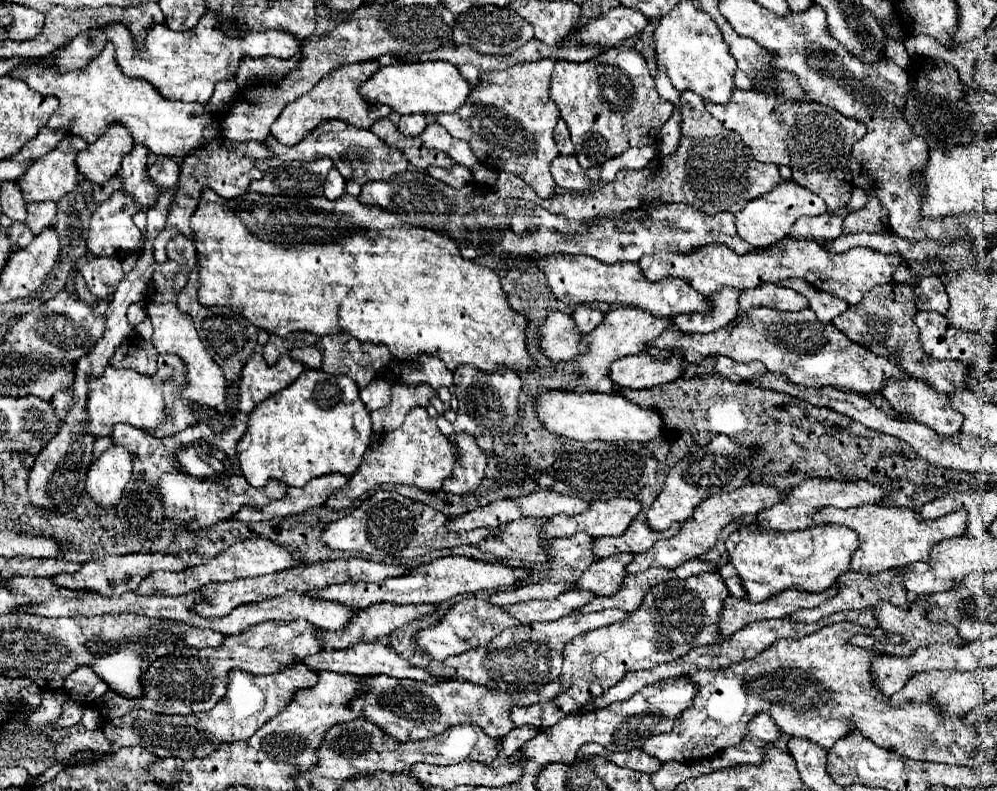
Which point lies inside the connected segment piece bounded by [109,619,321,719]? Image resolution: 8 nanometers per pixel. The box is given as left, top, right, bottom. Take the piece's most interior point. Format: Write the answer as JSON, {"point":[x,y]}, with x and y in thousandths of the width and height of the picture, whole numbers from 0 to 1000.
{"point":[192,860]}

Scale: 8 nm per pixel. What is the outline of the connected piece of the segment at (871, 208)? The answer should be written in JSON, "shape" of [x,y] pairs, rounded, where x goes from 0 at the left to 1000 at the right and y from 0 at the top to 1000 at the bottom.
{"shape":[[[880,249],[872,252],[870,262],[858,269],[852,269],[846,279],[846,295],[884,295],[892,292],[892,272],[890,262],[882,257]]]}

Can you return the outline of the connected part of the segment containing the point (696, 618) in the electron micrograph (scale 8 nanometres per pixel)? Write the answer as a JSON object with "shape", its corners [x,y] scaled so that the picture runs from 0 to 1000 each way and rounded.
{"shape":[[[721,724],[695,727],[691,732],[671,732],[671,737],[659,737],[659,742],[651,745],[643,767],[627,783],[627,788],[615,788],[611,793],[603,793],[599,798],[591,798],[575,808],[575,813],[567,815],[565,823],[565,851],[563,861],[569,863],[569,874],[563,874],[549,891],[535,894],[515,894],[513,906],[517,917],[535,914],[537,919],[561,914],[573,899],[579,899],[591,884],[603,879],[613,866],[623,861],[623,856],[631,848],[655,846],[663,838],[681,833],[697,818],[721,813],[727,805],[721,805],[719,788],[725,772],[725,757],[729,755],[729,742],[723,735]]]}

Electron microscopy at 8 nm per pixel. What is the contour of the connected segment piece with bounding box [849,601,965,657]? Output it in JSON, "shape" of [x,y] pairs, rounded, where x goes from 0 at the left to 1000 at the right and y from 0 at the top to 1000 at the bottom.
{"shape":[[[884,760],[878,770],[876,770],[876,777],[880,783],[880,793],[884,798],[888,798],[888,803],[904,803],[906,805],[906,813],[898,815],[898,813],[884,813],[880,808],[876,808],[876,803],[856,803],[856,808],[852,808],[852,813],[856,813],[858,818],[872,818],[876,823],[882,823],[882,826],[890,826],[890,828],[898,828],[898,831],[914,831],[916,823],[920,823],[922,818],[934,818],[938,813],[952,813],[952,815],[968,815],[962,805],[960,805],[960,798],[958,793],[954,790],[938,790],[934,785],[928,783],[928,767],[924,767],[924,762],[908,762],[904,767],[898,767],[894,762],[888,762]]]}

